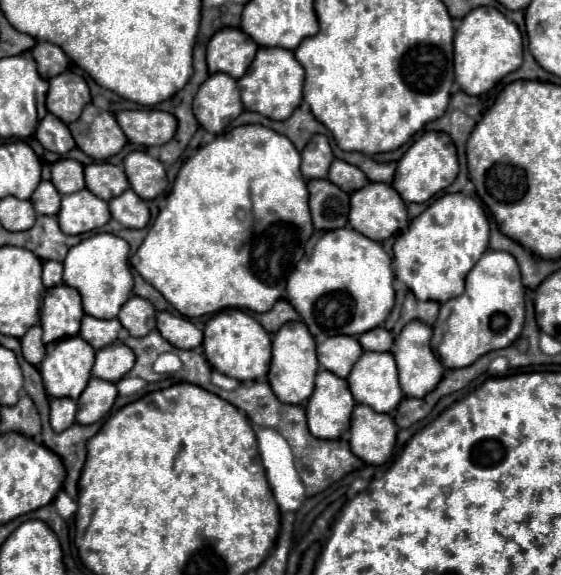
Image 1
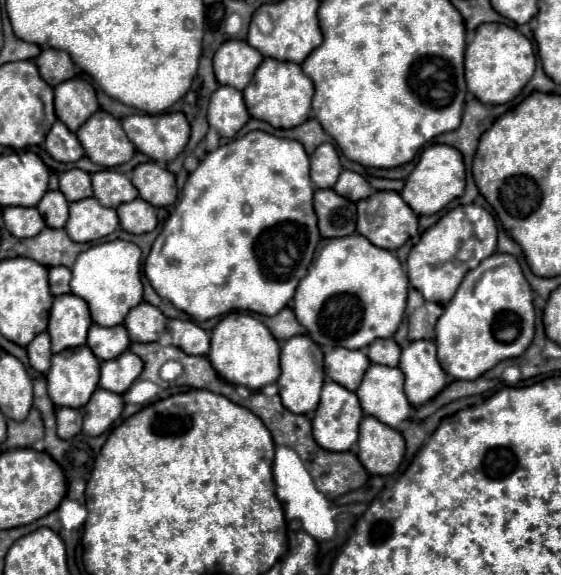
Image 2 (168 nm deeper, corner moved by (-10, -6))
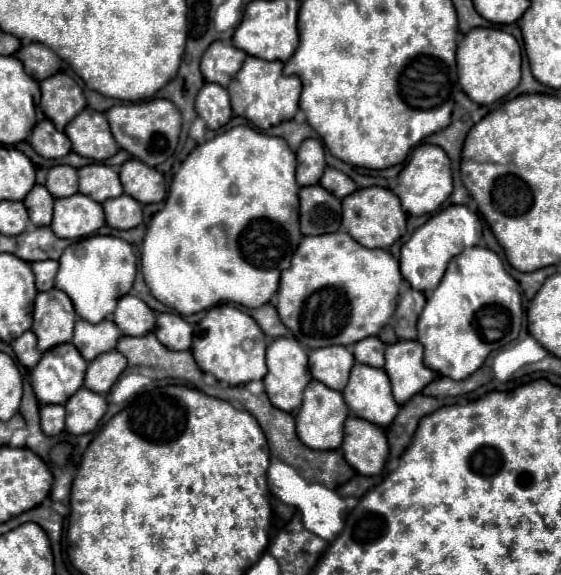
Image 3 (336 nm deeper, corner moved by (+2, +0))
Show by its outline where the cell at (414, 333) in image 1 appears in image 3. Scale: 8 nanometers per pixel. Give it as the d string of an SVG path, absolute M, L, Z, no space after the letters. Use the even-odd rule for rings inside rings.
M398 340L386 346L386 366L392 394L398 404L406 404L434 380L434 372L424 364L424 348L416 340Z

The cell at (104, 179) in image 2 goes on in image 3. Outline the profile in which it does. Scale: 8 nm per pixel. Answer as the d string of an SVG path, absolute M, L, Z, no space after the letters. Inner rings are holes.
M88 164L78 170L80 192L94 198L96 202L104 202L108 198L122 196L122 184L114 168L106 164Z

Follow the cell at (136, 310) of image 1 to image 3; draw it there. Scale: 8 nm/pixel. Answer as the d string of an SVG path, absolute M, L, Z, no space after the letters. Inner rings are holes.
M126 294L124 298L120 298L112 314L112 320L126 336L144 336L154 330L156 314L138 296Z

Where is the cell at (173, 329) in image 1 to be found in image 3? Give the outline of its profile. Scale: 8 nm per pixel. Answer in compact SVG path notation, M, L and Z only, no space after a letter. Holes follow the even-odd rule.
M158 314L154 334L170 350L188 350L192 346L194 329L180 314Z

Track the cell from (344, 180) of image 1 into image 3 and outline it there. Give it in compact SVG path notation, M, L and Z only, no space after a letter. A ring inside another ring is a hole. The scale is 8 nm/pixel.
M326 168L326 170L324 170L324 176L322 176L322 180L320 180L320 184L322 184L328 192L336 194L336 198L340 198L340 200L356 190L354 180L352 180L350 176L346 176L344 172L336 170L336 168Z

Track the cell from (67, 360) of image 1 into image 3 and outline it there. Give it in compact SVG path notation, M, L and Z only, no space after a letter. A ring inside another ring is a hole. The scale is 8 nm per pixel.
M58 344L44 352L32 368L32 388L40 404L66 404L84 384L86 366L86 360L72 344Z

